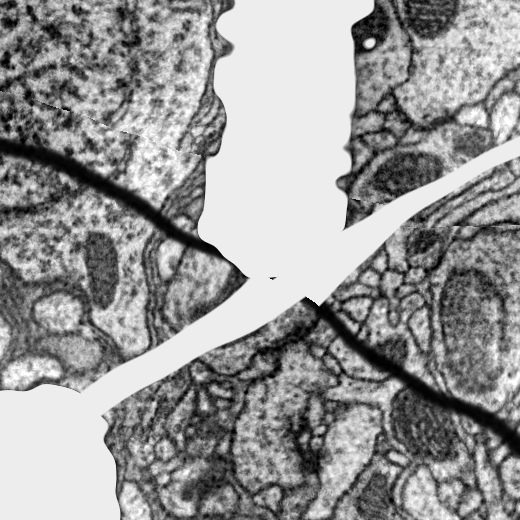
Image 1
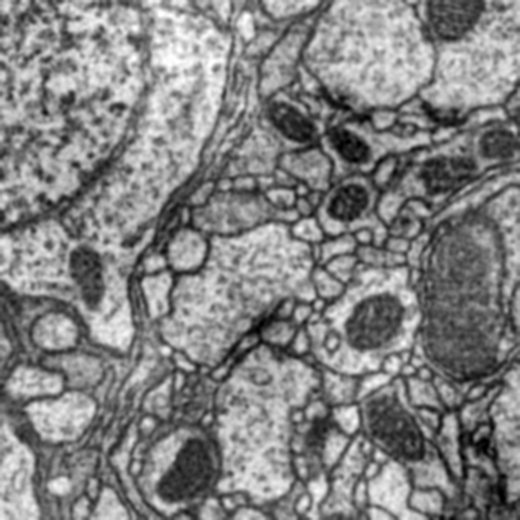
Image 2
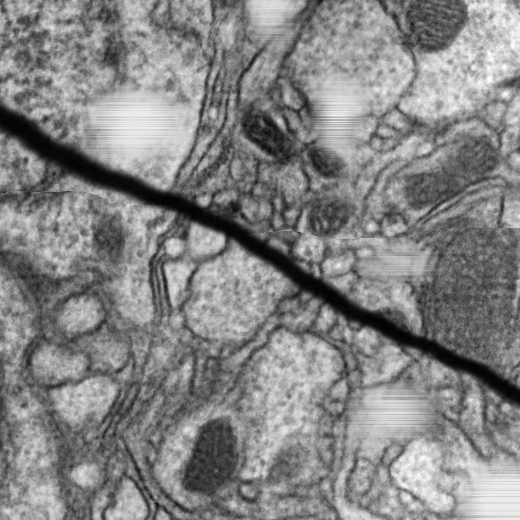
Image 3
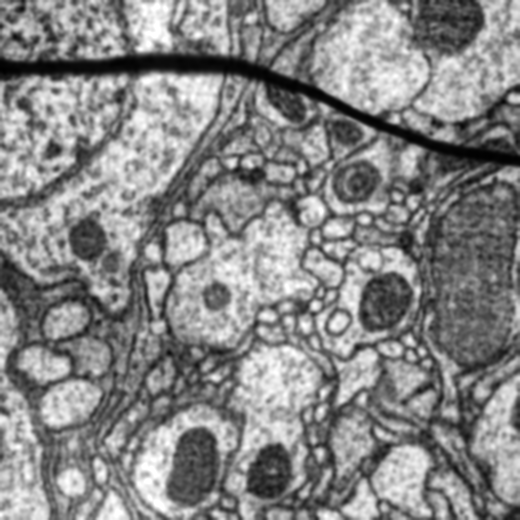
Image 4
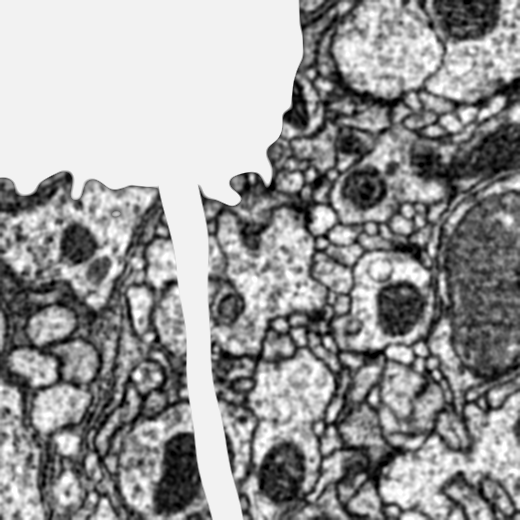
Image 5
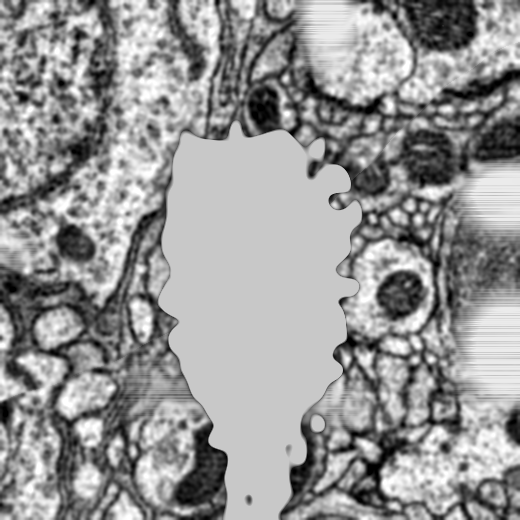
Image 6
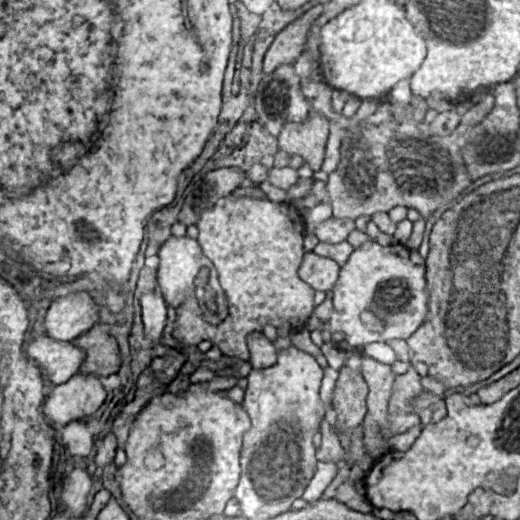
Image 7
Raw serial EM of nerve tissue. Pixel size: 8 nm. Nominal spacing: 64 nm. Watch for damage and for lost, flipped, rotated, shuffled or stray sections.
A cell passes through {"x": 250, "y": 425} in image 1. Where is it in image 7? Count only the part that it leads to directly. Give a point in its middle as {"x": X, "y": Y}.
{"x": 278, "y": 456}

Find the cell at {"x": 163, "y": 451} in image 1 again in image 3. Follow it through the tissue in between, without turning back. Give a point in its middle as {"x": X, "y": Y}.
{"x": 174, "y": 404}

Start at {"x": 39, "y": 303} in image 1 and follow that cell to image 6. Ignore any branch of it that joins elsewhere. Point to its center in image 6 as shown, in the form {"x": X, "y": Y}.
{"x": 59, "y": 326}

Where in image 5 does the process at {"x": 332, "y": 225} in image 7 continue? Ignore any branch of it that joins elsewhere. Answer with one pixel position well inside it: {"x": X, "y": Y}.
{"x": 343, "y": 235}

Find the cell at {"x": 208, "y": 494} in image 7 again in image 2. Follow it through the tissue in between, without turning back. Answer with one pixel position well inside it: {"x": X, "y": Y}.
{"x": 182, "y": 469}

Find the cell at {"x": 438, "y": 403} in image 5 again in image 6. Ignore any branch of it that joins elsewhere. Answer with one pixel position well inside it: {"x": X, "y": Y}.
{"x": 418, "y": 394}

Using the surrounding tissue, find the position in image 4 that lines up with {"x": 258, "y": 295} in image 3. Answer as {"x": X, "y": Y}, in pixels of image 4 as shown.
{"x": 237, "y": 302}

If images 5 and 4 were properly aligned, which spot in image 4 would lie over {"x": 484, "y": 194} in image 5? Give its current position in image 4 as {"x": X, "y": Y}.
{"x": 475, "y": 181}

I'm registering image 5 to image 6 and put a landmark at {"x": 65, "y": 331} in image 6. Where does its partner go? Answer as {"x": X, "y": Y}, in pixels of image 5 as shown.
{"x": 59, "y": 325}

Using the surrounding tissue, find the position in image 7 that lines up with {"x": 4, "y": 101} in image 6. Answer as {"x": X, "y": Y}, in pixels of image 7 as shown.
{"x": 15, "y": 93}

